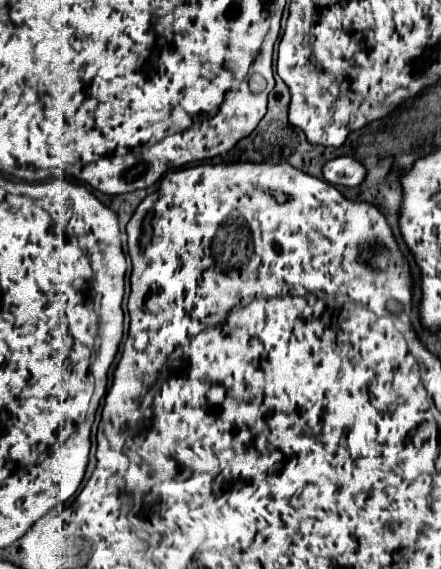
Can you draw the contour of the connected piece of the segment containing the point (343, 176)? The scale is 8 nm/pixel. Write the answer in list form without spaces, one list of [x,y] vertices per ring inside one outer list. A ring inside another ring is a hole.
[[[335,157],[323,165],[323,177],[333,185],[355,187],[365,179],[365,167],[351,157]]]

